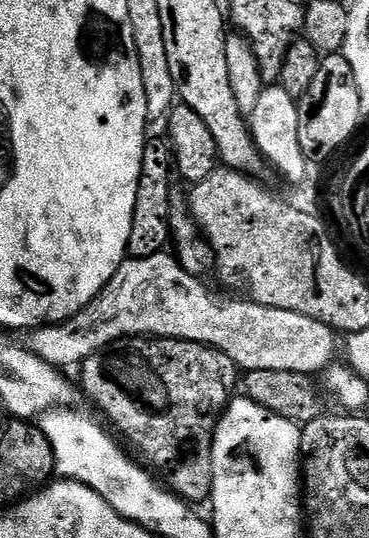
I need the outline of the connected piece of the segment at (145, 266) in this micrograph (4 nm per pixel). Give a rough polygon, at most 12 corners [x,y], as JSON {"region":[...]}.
{"region":[[169,253],[126,258],[23,347],[58,369],[130,337],[182,339],[242,372],[312,376],[333,328],[224,303]]}

